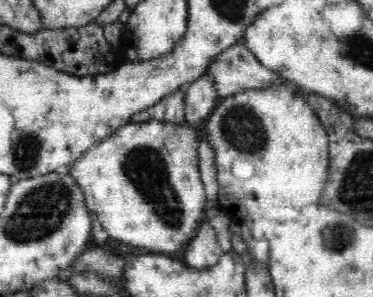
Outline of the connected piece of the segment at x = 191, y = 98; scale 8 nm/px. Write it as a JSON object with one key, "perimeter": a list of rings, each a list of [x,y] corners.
{"perimeter":[[[209,73],[202,74],[185,87],[185,122],[196,127],[219,103],[217,87]]]}

